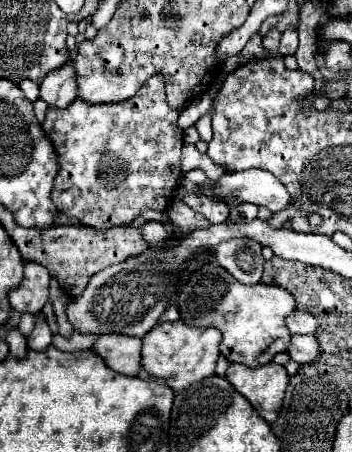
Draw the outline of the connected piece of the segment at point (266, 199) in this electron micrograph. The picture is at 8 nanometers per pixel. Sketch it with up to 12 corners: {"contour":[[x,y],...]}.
{"contour":[[267,170],[223,174],[217,200],[243,200],[279,212],[289,192]]}

